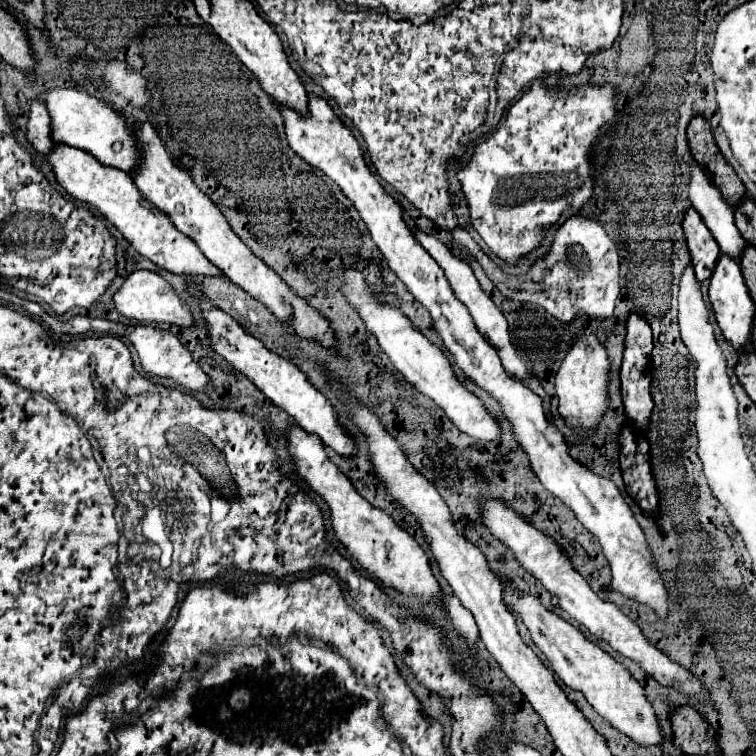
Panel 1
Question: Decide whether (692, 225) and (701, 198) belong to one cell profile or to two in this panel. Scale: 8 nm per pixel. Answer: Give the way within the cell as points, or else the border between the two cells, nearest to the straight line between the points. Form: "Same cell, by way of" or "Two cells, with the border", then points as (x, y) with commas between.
Two cells, with the border (692, 206), (700, 215), (703, 223), (709, 228), (713, 239), (715, 239), (719, 246), (720, 254)

